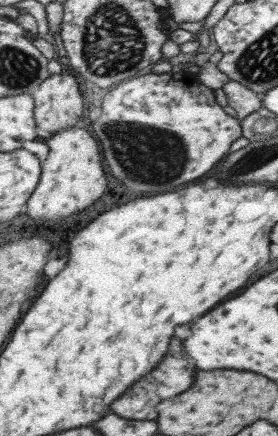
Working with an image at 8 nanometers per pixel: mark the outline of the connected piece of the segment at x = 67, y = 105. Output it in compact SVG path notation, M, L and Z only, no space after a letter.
M66 71L60 74L48 74L42 83L31 93L33 99L33 117L35 125L41 130L52 134L68 127L76 127L76 121L83 119L82 115L82 97L78 90L78 84L74 81L72 75Z

